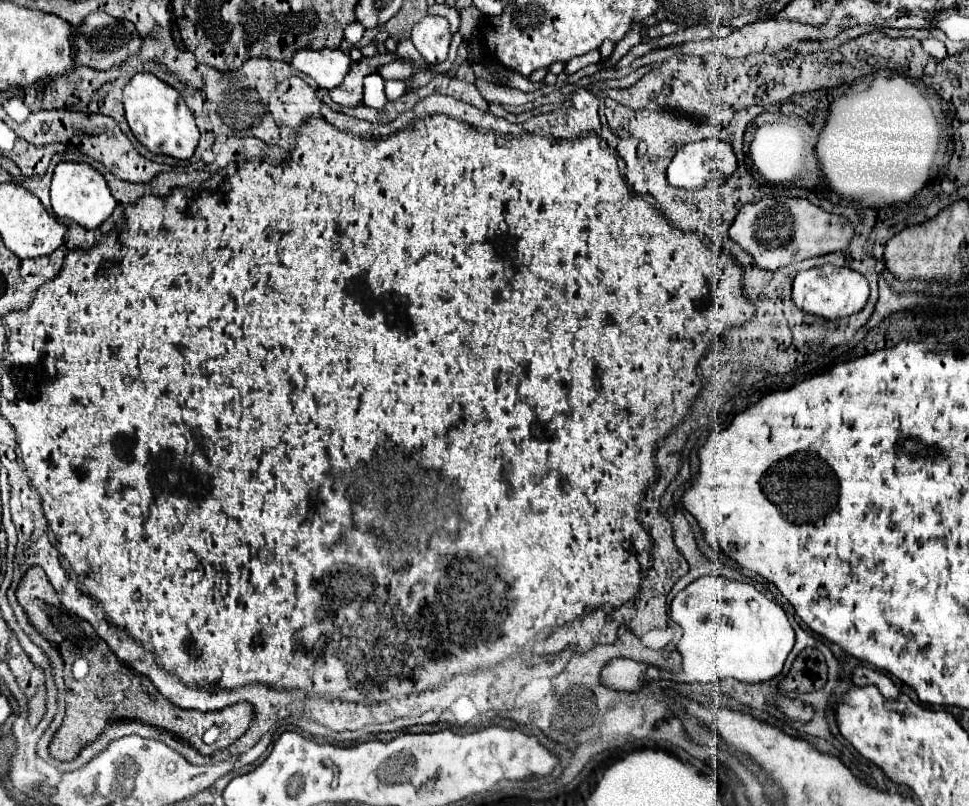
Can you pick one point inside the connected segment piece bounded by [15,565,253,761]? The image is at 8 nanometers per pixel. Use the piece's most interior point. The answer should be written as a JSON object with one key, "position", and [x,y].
{"position":[110,691]}

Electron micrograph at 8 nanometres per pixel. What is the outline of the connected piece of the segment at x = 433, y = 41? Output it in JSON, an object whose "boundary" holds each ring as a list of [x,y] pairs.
{"boundary":[[[439,15],[425,17],[411,31],[413,45],[423,55],[423,59],[433,65],[443,63],[447,59],[451,39],[453,39],[453,35],[449,29],[449,21]]]}

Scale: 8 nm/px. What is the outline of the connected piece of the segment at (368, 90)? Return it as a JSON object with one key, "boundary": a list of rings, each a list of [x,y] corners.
{"boundary":[[[371,73],[371,75],[365,77],[363,85],[365,85],[365,93],[363,93],[365,105],[369,105],[373,109],[377,109],[377,107],[381,109],[387,103],[385,79],[381,79],[381,75],[377,75],[377,73]]]}

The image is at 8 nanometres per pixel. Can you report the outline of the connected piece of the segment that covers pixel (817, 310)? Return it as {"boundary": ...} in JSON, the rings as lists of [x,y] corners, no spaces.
{"boundary":[[[833,265],[815,267],[809,271],[801,271],[793,281],[793,303],[797,305],[797,309],[801,309],[807,315],[817,315],[829,321],[857,315],[865,307],[867,299],[869,299],[867,279],[861,273],[851,271],[847,267]]]}

